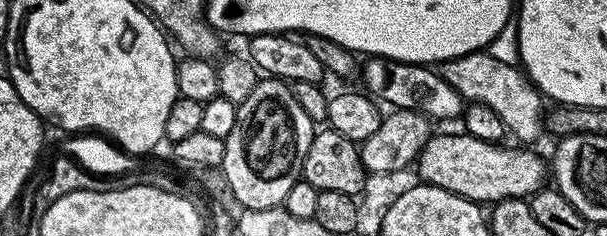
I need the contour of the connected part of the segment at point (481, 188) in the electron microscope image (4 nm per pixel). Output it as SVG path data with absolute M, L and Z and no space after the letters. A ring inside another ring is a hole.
M433 134L425 141L415 161L415 169L424 183L434 184L482 206L493 206L500 200L532 197L546 183L546 161L544 164L528 147L504 148L506 145L501 142L460 135Z

